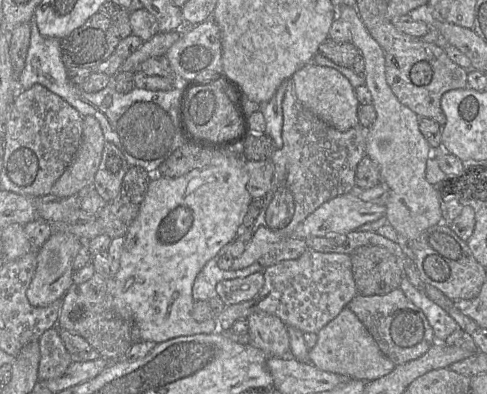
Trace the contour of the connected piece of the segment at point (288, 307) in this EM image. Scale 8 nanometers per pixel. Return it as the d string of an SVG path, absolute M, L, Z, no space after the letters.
M307 249L299 258L281 261L263 268L264 285L251 300L229 305L215 319L218 331L229 331L235 321L253 313L275 315L287 326L303 333L318 333L338 316L358 294L352 273L350 254L322 253Z

